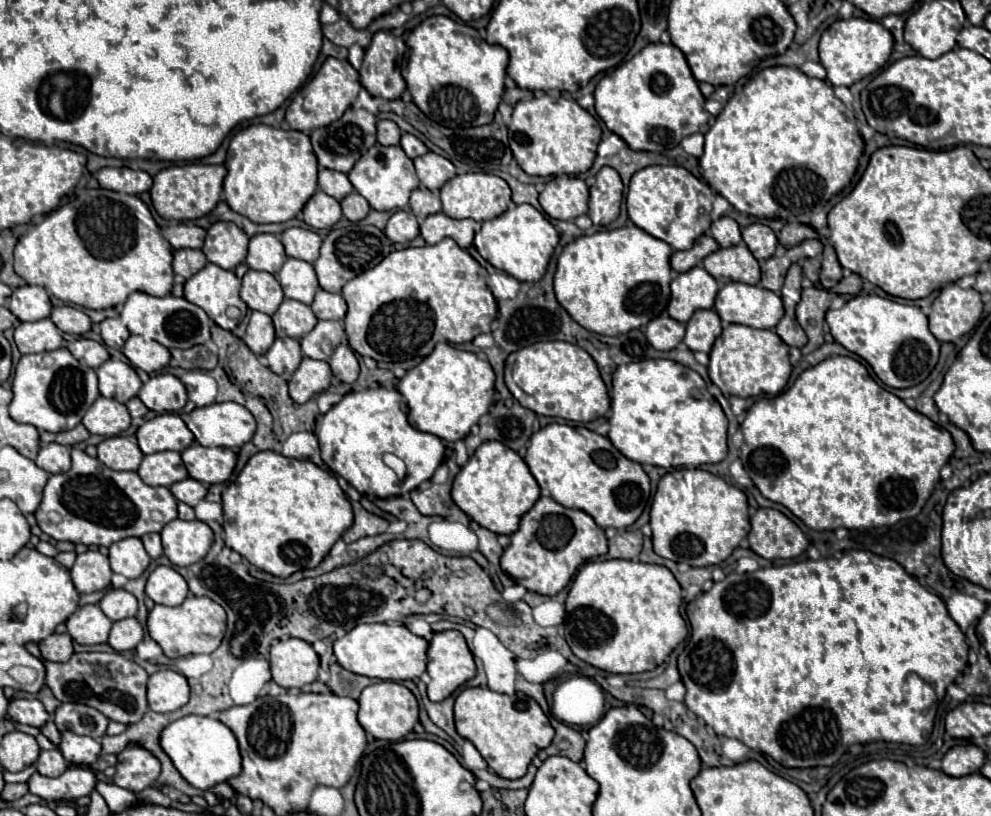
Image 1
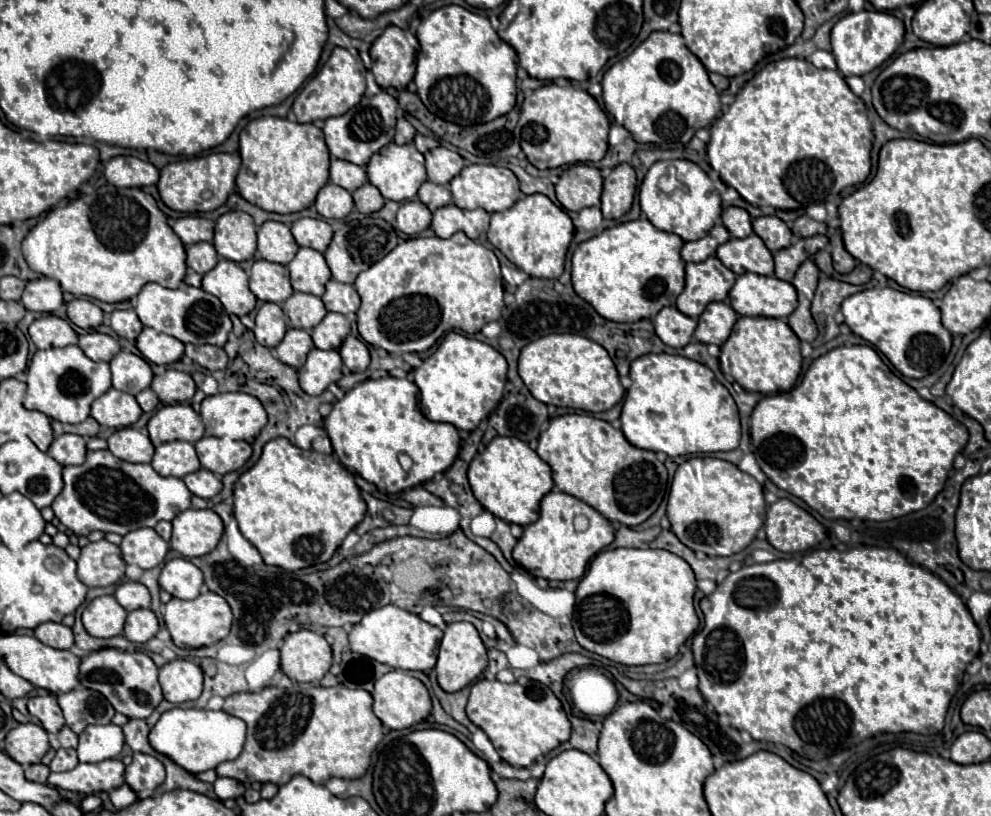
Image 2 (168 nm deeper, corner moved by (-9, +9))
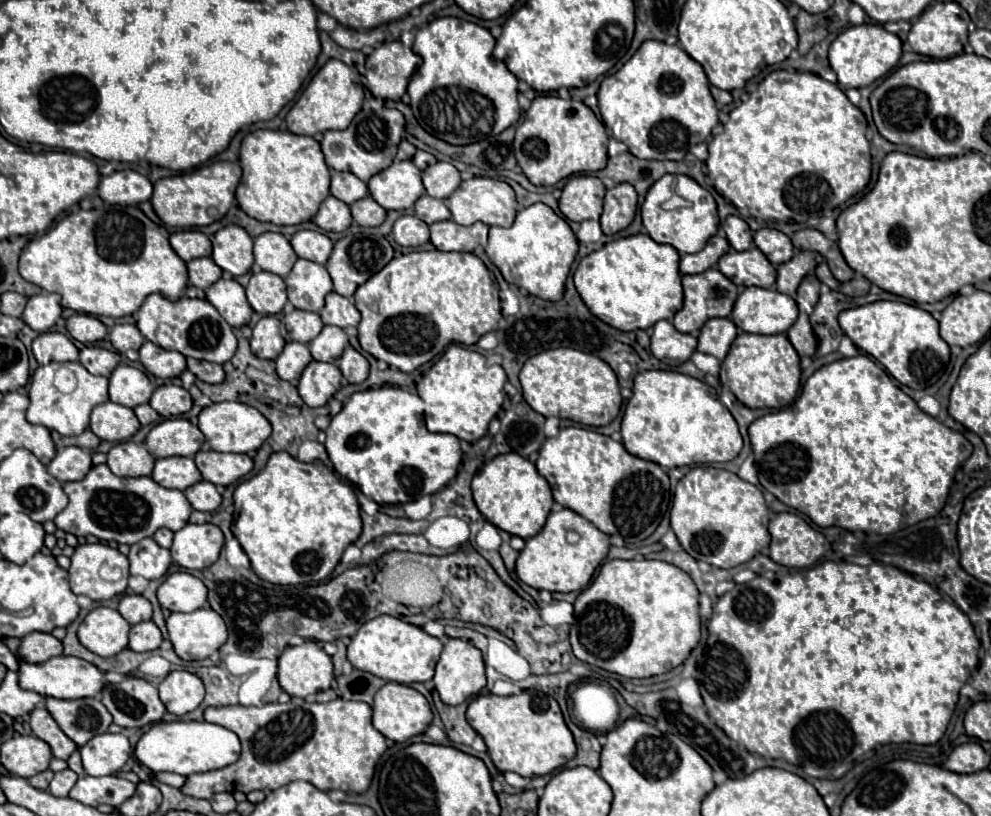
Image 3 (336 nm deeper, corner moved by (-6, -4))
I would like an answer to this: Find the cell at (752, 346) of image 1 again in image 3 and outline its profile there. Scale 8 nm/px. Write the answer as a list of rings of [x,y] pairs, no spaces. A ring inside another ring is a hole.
[[[740,333],[721,363],[720,382],[746,407],[782,409],[788,407],[800,387],[800,357],[786,335]]]

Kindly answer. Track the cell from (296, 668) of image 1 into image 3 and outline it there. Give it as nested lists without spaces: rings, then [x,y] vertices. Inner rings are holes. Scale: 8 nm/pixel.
[[[306,641],[298,647],[286,647],[278,657],[280,687],[292,697],[308,697],[332,685],[332,659],[316,645]]]

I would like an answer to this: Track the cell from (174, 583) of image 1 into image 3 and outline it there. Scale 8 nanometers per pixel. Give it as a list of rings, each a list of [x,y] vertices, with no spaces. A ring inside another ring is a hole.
[[[178,571],[168,575],[158,587],[158,601],[170,611],[190,613],[206,605],[206,585],[198,577]]]

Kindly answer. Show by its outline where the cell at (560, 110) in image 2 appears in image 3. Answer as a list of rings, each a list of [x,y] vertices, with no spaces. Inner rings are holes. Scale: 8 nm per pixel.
[[[540,95],[532,101],[514,137],[516,161],[534,185],[556,185],[574,173],[594,173],[604,169],[608,161],[606,147],[606,127],[588,105],[552,95]]]

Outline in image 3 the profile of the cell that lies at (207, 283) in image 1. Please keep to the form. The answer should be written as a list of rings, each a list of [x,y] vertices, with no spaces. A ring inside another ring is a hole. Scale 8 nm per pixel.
[[[220,279],[206,289],[206,299],[218,309],[218,313],[232,327],[248,325],[252,317],[252,307],[246,301],[244,287],[234,279]]]

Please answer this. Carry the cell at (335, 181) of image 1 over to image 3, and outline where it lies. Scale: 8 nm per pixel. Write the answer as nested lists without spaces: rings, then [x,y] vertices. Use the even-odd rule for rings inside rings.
[[[332,171],[332,185],[330,185],[330,193],[344,201],[346,205],[352,205],[354,201],[362,199],[368,195],[368,187],[364,181],[360,181],[356,175],[352,173],[338,173]]]

